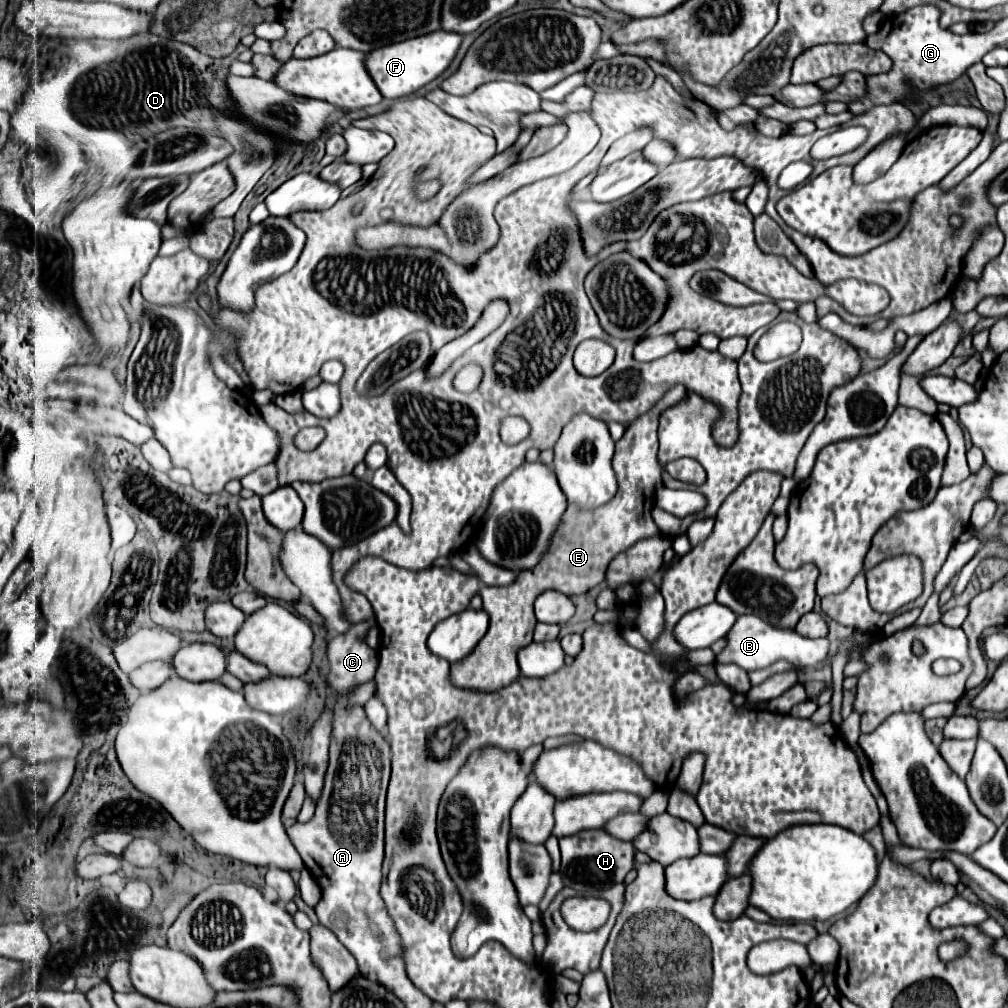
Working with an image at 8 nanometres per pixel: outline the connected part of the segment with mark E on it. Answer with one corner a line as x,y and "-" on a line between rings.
674,385
650,411
642,413
640,417
636,417
624,431
624,437
616,443
616,453
612,459
616,477
618,477
618,493
612,501
608,501
608,505
602,505
600,509
594,509
592,513
576,513
576,509
572,509
572,505
568,505
562,525
556,531
556,537
552,539
552,545
548,549
548,553
544,555
544,559
540,561
540,565
536,565
536,569
528,569
528,571
520,571
518,579
508,585
508,587
480,587
480,597
484,601
484,611
490,615
490,627
486,637
482,637
482,641
476,645
476,649
462,661
452,663
450,667
450,681
454,687
458,689
468,689
468,691
478,691
478,693
496,693
504,687
508,687
510,683
514,683
520,677
520,669
516,663
516,653
532,643
532,631
534,631
534,599
548,591
560,591
564,595
580,595
586,593
588,589
596,587
598,583
604,581
606,577
606,569
610,565
610,561
626,551
628,547
632,547
636,541
640,539
648,539
654,537
656,533
660,533
656,529
656,523
652,521
650,511
654,509
654,493
656,493
656,485
662,483
662,463
658,461
658,415
662,413
662,409
676,405
678,401
682,401
686,397
686,387
684,385

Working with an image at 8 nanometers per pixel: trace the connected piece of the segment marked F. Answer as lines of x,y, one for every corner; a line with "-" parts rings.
436,31
428,33
424,37
414,37
412,41
404,41
400,45
388,45
382,49
376,49
368,53
368,71
372,73
372,79
376,81
380,93
384,93
386,99
398,99
404,95
416,93
420,87
428,85
436,77
440,77
450,63
454,61
464,35
452,33
452,31

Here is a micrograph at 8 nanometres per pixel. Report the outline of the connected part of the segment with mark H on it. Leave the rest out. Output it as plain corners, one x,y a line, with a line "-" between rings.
590,829
560,839
562,851
562,881
566,887
576,891
604,891
616,883
622,883
624,877
636,867
634,853
636,847
632,841
622,841
612,837
604,829

